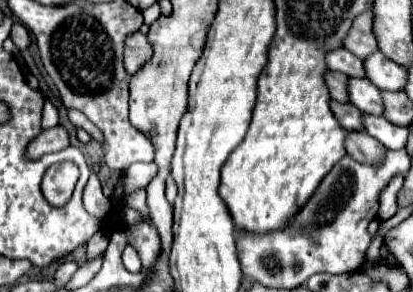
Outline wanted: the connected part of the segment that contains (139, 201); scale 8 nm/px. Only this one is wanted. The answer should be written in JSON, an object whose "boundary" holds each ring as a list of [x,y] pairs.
{"boundary":[[[145,188],[135,190],[135,194],[131,194],[131,196],[125,198],[125,206],[137,210],[137,212],[141,214],[141,218],[143,218],[145,222],[149,222],[149,210],[147,210],[147,200],[145,200],[145,198],[147,198]]]}

